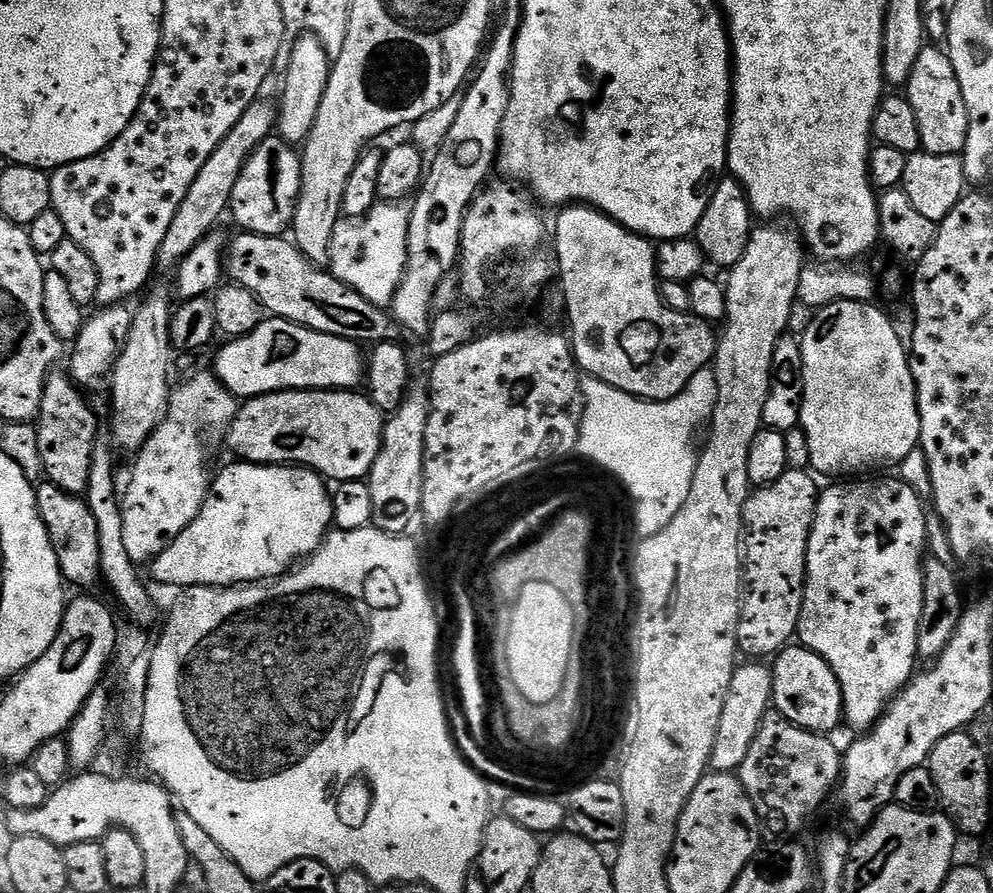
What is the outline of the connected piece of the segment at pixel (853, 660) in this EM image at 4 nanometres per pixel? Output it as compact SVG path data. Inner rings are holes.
M856 478L851 482L832 482L828 489L819 493L816 501L816 516L812 520L812 533L808 539L808 553L806 554L806 570L804 571L804 601L802 602L802 610L800 611L800 627L798 629L798 640L805 648L809 648L814 654L818 654L822 659L828 663L830 670L834 670L834 674L838 678L838 686L842 690L842 698L844 699L844 719L845 725L849 724L853 728L853 733L863 734L884 715L885 708L888 707L896 695L907 686L909 680L914 675L914 669L918 664L918 657L916 654L916 647L918 646L918 622L922 618L922 606L924 605L924 587L922 586L922 578L924 577L924 562L926 553L924 553L924 543L928 540L928 520L924 517L924 504L920 501L920 496L907 484L904 480L868 480L872 478Z

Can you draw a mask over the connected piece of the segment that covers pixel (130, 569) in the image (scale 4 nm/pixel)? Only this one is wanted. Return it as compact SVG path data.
M97 443L94 458L90 466L90 478L86 499L90 506L90 514L94 514L94 522L98 522L98 552L100 554L100 575L103 583L112 587L120 608L140 628L148 628L156 620L156 608L146 585L140 581L138 565L126 552L123 541L123 510L121 508L122 492L116 489L116 468L112 465L112 456L108 453L107 443Z

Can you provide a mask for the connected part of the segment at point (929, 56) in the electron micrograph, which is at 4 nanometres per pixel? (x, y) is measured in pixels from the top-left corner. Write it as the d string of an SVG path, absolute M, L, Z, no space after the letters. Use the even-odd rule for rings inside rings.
M925 46L922 54L918 54L918 62L914 62L914 70L906 85L906 99L910 102L910 106L914 106L914 118L918 118L921 149L930 154L960 156L968 137L968 111L962 98L962 86L958 86L958 74L954 74L954 66L943 47Z

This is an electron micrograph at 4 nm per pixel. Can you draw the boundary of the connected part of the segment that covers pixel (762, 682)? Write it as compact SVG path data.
M744 662L737 667L726 694L726 702L722 706L722 722L718 722L718 734L712 751L711 771L735 773L750 750L750 742L754 742L754 734L758 734L758 726L764 715L770 711L772 704L772 674L760 662Z

